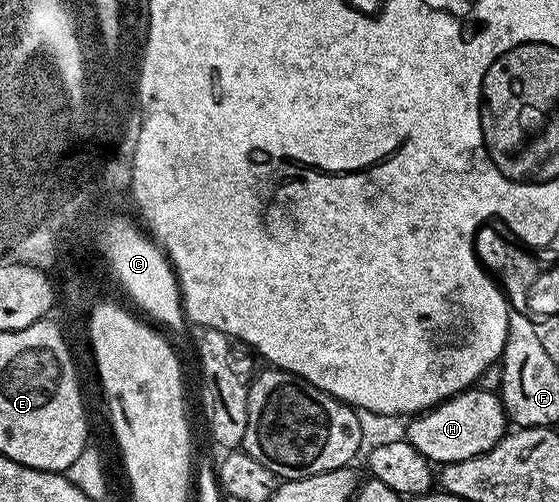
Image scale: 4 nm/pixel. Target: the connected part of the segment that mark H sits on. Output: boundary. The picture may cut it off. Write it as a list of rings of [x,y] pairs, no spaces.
[[[473,386],[444,400],[435,408],[411,417],[407,424],[408,443],[416,447],[429,462],[443,466],[486,454],[505,436],[510,421],[504,410],[504,402],[497,393]]]

